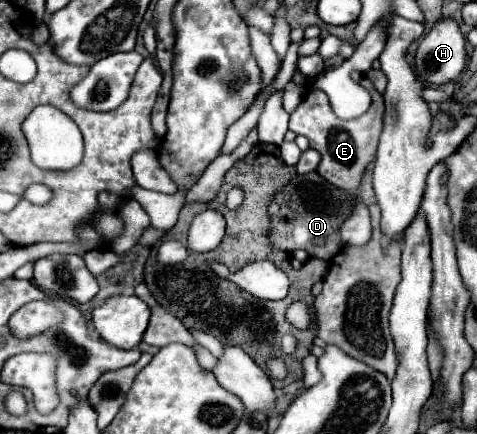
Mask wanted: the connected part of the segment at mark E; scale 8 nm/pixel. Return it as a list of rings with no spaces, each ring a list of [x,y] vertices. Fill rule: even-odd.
[[[353,71],[351,77],[359,85],[367,87],[367,91],[373,97],[369,111],[363,113],[359,119],[351,119],[351,121],[339,119],[333,113],[327,95],[319,89],[309,89],[305,93],[307,97],[297,105],[297,109],[291,113],[291,119],[289,119],[289,129],[297,135],[305,135],[309,139],[309,147],[321,153],[321,163],[317,167],[317,173],[323,179],[327,179],[329,183],[333,183],[335,187],[341,187],[343,191],[357,189],[365,167],[373,161],[377,143],[379,143],[379,135],[383,131],[383,113],[385,113],[383,95],[373,87],[373,83],[359,71]]]

